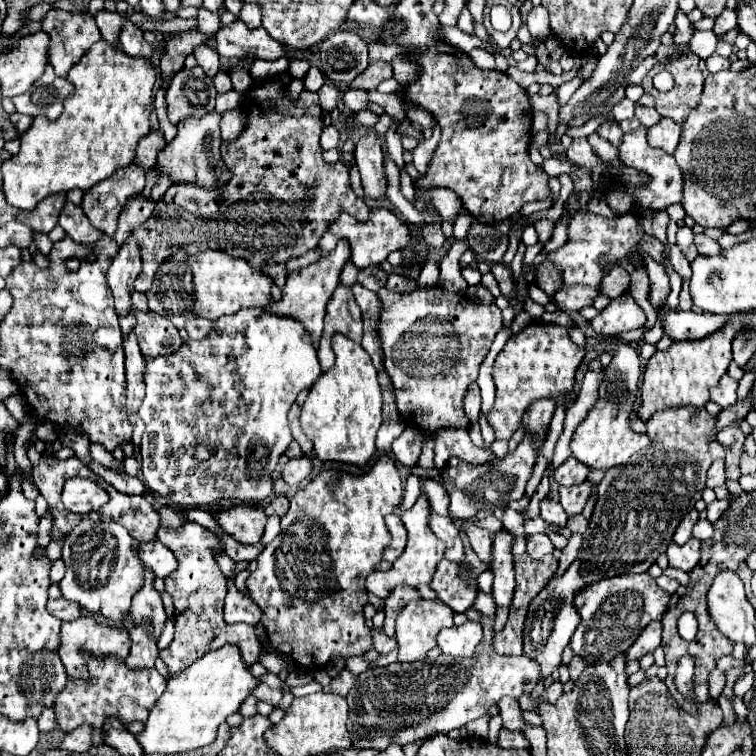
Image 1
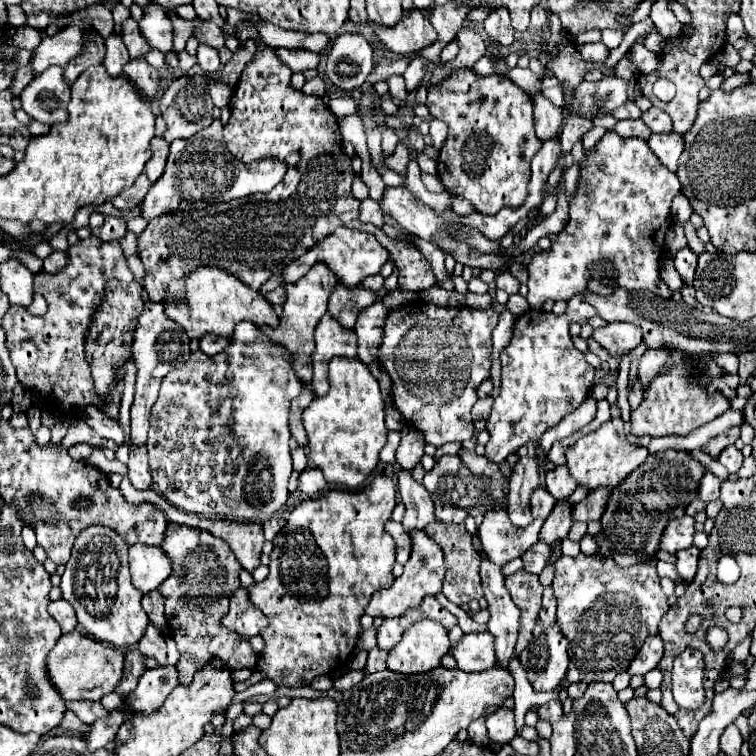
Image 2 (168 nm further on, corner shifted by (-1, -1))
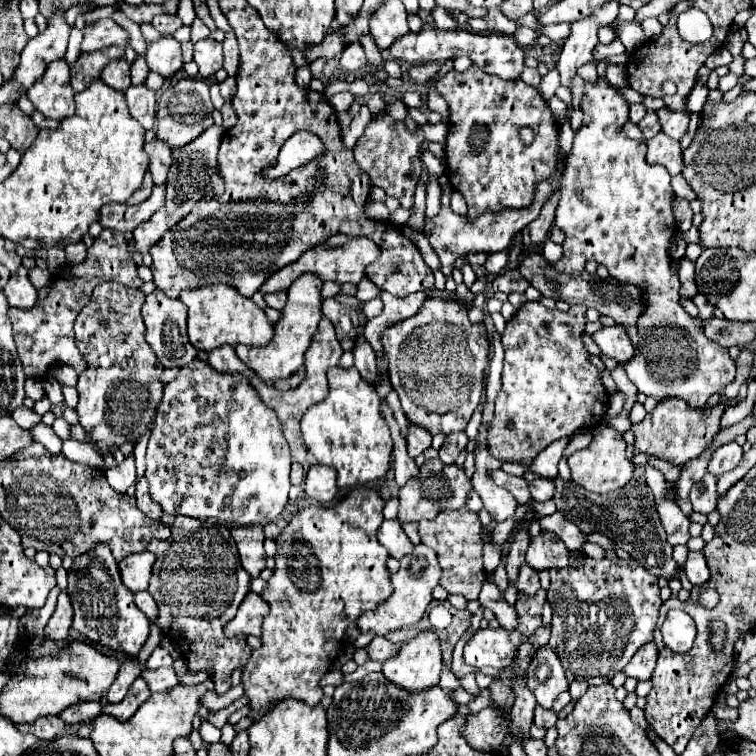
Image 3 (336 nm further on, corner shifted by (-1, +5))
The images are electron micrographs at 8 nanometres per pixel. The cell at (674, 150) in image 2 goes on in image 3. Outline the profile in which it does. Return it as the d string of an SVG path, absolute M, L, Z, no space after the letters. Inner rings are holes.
M656 134L654 138L646 140L648 146L648 154L646 154L646 162L648 164L658 164L664 166L670 176L678 176L684 168L682 162L682 148L680 142L674 142L672 138L666 138L666 134Z

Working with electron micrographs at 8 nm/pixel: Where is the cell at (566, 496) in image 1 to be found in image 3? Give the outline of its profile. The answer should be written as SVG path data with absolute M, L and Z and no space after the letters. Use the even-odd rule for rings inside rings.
M542 530L536 538L530 540L530 546L526 550L526 564L536 572L544 572L552 568L566 568L568 548L554 532Z

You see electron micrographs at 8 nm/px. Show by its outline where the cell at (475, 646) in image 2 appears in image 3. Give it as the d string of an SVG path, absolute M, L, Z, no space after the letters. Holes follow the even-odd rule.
M486 628L478 630L464 646L464 660L468 666L490 666L502 670L512 664L518 648L526 642L526 636L518 630Z

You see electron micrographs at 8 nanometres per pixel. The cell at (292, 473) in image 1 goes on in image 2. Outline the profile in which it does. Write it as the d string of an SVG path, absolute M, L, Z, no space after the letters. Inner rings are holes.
M306 468L304 472L300 472L298 490L306 492L308 496L318 496L318 492L322 492L324 488L326 488L326 480L320 468Z

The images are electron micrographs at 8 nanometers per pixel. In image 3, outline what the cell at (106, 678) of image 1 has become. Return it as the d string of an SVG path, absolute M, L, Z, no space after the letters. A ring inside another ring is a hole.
M158 668L158 670L144 670L142 678L148 682L152 692L168 692L178 686L178 678L172 668Z

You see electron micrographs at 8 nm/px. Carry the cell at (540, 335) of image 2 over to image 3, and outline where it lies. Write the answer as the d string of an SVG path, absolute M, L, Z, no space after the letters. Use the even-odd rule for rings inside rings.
M526 302L506 324L502 334L504 370L502 390L496 398L494 420L488 428L488 448L498 460L530 464L554 440L576 434L580 428L592 428L606 416L608 394L600 378L600 370L590 364L590 354L584 348L582 336L586 326L586 306L575 304L567 312L548 310L540 302Z

